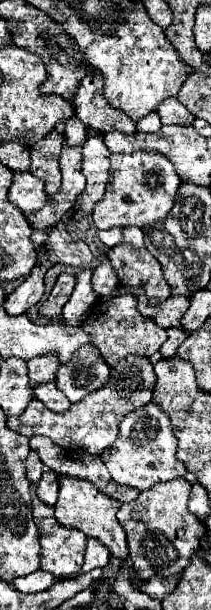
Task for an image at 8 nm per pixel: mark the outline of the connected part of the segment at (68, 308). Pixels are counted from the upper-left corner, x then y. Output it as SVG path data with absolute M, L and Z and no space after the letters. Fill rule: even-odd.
M84 269L76 275L76 287L74 287L74 293L70 295L68 303L64 305L62 309L62 317L68 325L82 325L82 321L90 315L90 309L96 301L96 293L92 289L92 283L90 283L90 277L92 277L92 269Z

